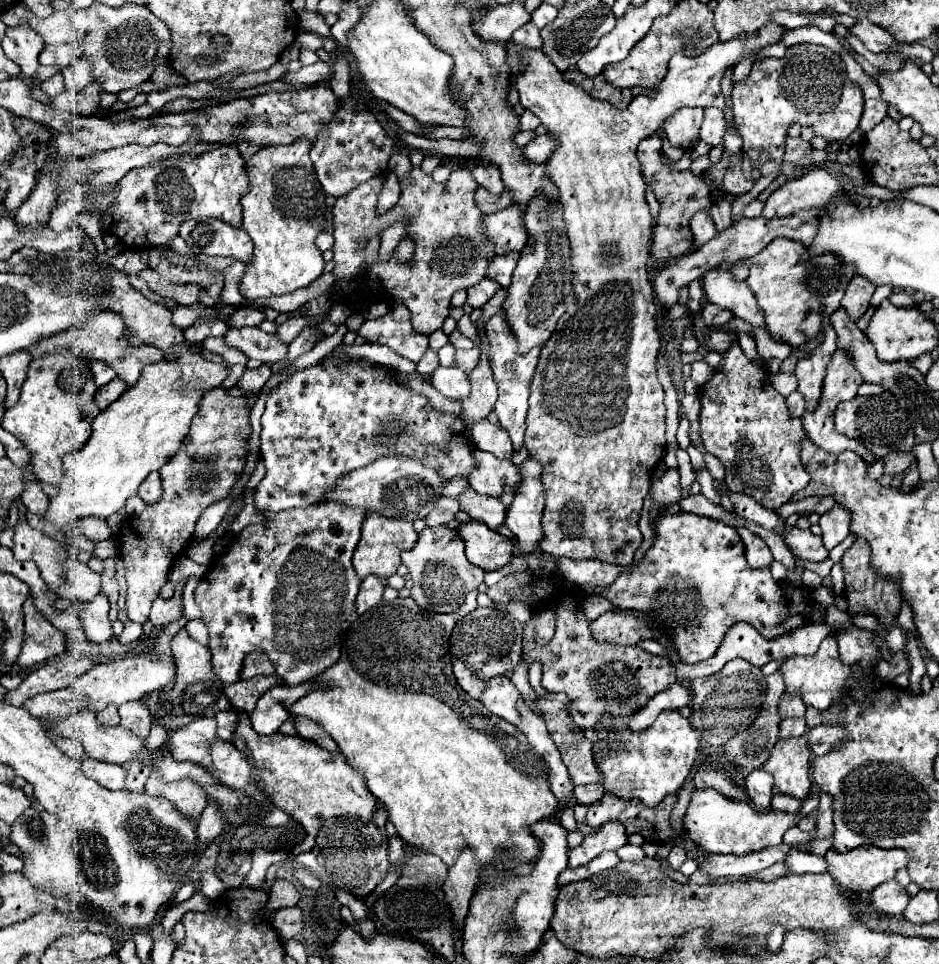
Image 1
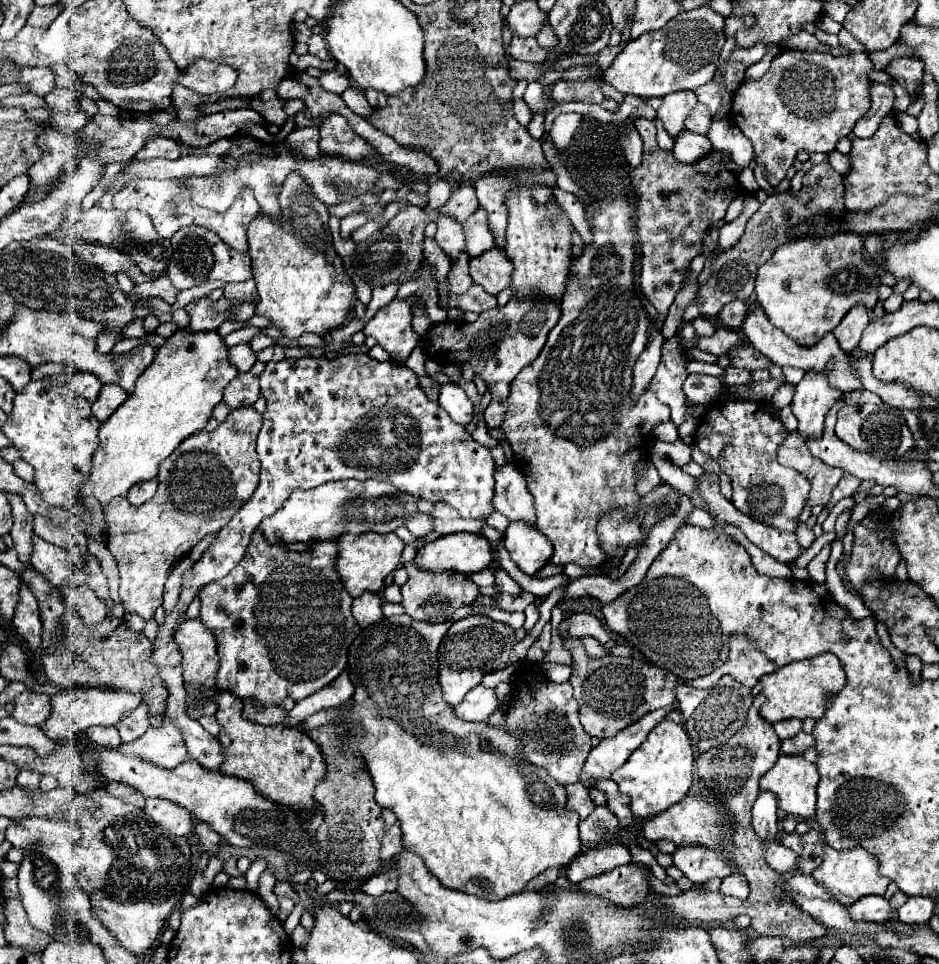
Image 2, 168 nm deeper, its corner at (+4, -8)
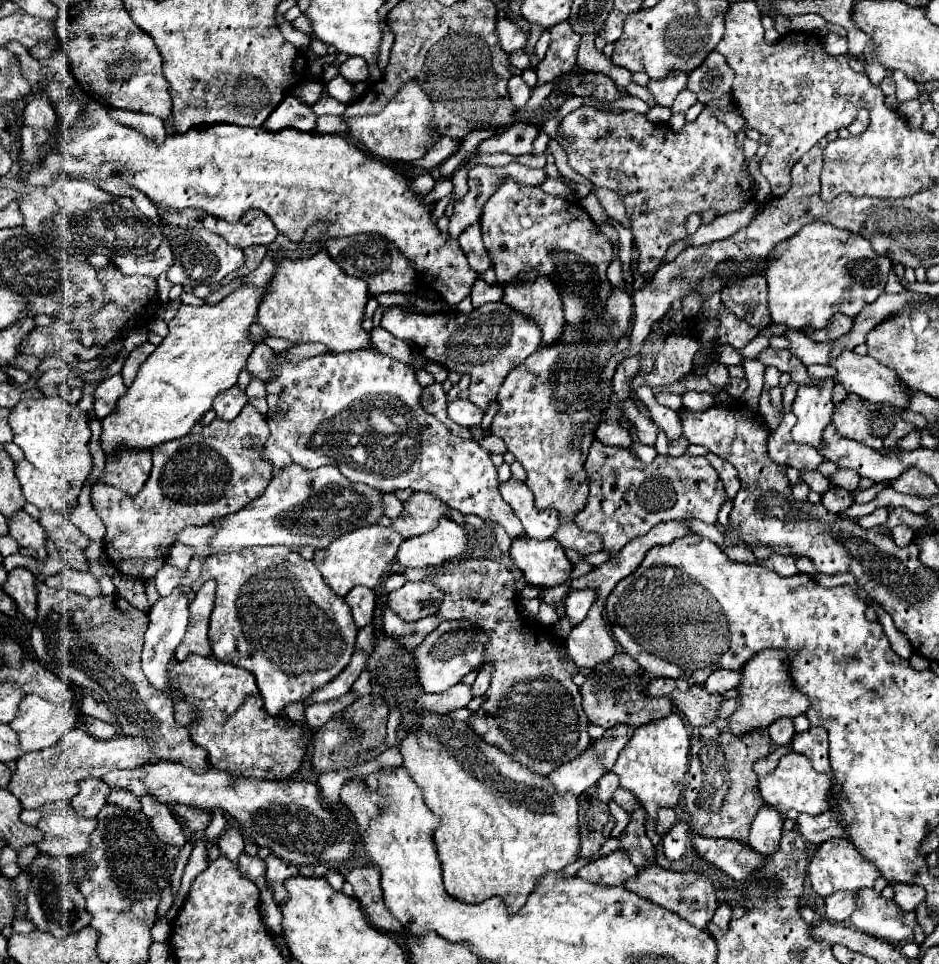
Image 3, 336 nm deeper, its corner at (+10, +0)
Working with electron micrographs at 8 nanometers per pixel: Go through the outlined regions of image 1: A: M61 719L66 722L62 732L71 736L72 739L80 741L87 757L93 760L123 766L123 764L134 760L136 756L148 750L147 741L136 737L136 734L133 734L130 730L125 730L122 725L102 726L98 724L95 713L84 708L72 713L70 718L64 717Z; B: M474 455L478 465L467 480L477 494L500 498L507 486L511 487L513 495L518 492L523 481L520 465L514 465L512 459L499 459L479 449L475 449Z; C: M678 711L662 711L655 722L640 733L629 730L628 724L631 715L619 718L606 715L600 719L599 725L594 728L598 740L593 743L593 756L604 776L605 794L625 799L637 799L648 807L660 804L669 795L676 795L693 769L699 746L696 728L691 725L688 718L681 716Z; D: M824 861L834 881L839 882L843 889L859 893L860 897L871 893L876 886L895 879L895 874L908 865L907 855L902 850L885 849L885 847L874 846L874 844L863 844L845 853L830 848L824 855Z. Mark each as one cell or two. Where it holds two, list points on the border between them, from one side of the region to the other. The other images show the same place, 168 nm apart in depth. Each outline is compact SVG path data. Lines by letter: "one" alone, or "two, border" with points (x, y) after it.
A: one
B: one
C: one
D: one

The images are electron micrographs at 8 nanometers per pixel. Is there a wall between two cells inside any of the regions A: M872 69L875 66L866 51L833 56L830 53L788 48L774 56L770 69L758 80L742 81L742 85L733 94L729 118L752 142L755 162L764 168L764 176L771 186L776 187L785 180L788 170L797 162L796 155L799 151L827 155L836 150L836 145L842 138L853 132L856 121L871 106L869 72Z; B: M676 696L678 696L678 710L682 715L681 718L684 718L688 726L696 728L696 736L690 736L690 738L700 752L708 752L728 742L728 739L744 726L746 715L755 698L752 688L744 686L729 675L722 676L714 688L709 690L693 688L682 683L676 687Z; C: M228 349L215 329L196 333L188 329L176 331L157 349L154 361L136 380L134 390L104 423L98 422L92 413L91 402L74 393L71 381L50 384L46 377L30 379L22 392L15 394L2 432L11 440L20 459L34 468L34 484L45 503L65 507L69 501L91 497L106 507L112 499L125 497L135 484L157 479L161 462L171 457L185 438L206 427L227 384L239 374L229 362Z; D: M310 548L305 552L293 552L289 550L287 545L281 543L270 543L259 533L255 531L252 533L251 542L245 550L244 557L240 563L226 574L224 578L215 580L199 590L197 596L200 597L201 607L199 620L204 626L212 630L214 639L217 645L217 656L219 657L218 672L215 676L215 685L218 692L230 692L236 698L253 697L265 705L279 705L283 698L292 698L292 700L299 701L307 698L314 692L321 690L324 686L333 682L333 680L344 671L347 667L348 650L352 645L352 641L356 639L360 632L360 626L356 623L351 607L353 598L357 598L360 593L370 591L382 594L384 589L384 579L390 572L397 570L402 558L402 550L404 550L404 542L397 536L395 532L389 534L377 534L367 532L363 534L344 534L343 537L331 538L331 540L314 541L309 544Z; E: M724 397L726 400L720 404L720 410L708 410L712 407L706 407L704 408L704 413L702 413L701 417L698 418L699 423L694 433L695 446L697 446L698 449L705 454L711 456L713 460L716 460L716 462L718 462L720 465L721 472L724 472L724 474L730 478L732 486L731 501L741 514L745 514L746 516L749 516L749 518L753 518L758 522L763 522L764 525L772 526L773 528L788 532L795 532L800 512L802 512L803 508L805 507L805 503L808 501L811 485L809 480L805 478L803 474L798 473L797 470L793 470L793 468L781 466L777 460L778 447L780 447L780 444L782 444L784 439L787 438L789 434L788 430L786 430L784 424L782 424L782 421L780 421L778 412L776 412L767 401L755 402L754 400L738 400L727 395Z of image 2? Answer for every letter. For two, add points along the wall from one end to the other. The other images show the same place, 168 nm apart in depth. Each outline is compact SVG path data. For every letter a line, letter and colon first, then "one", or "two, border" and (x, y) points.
A: one
B: one
C: two, border (101, 423), (98, 429), (98, 446), (92, 455), (88, 473), (78, 488), (78, 498)
D: two, border (340, 537), (335, 570), (352, 599)
E: one

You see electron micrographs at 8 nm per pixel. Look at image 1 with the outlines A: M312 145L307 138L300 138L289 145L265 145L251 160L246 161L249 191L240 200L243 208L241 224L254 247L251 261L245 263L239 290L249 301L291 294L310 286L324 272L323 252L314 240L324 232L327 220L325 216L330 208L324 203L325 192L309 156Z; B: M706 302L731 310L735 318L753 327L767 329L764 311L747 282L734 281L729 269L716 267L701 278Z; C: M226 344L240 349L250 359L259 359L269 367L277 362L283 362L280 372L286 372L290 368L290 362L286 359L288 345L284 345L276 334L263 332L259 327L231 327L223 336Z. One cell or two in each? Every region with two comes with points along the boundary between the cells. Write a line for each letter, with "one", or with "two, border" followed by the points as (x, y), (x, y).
A: one
B: one
C: one

